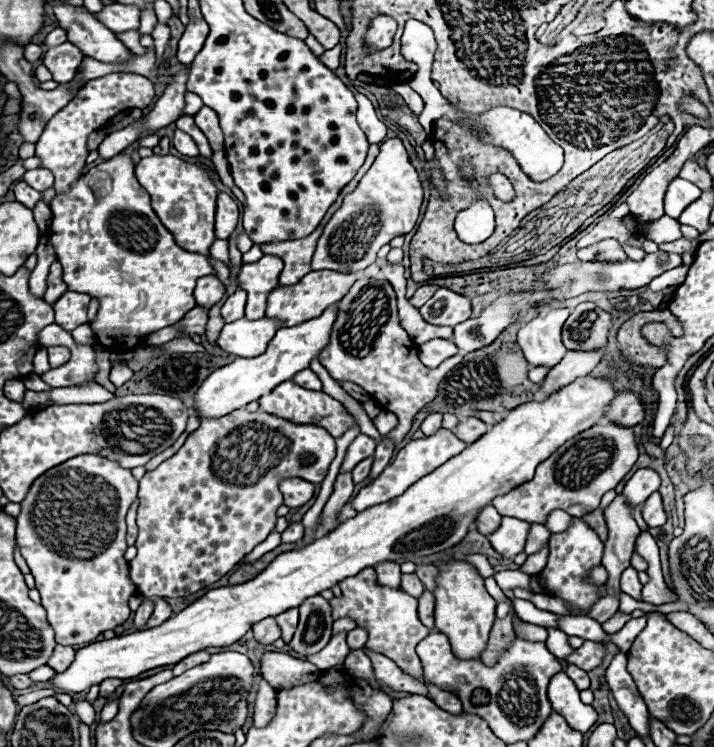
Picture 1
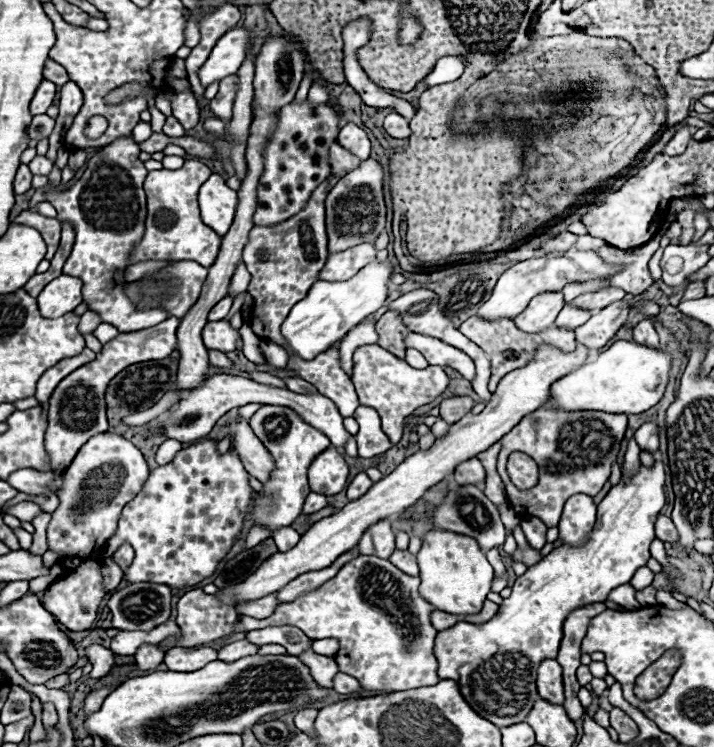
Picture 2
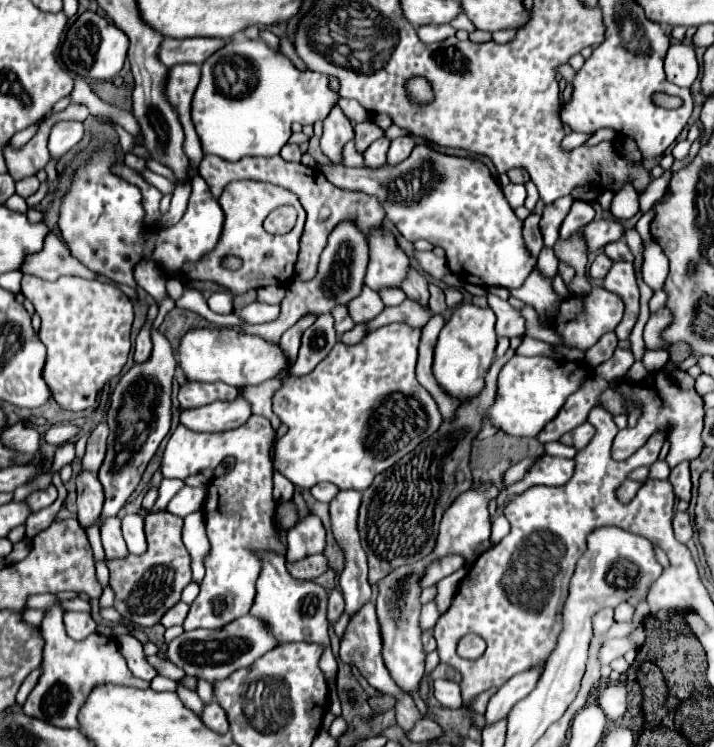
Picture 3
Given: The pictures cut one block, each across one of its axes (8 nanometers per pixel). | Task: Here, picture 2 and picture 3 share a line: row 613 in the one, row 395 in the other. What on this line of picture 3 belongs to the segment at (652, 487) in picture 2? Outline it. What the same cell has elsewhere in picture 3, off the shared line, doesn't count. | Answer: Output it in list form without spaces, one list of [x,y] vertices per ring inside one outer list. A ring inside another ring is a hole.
[[[514,356],[500,372],[496,402],[488,410],[488,418],[510,436],[538,436],[542,428],[558,416],[566,398],[580,390],[588,376],[590,370],[578,362],[560,362],[546,356]]]

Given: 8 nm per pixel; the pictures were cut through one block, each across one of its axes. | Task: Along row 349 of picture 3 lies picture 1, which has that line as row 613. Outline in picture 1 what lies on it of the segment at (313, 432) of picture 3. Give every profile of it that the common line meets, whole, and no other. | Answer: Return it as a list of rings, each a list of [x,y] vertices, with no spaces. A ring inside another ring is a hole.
[[[366,568],[366,570],[360,570],[356,576],[350,576],[350,578],[344,578],[340,584],[340,590],[342,590],[342,598],[334,598],[334,602],[330,602],[332,606],[332,614],[334,614],[334,620],[338,618],[344,618],[344,616],[352,616],[356,618],[356,624],[358,626],[364,626],[368,630],[368,642],[366,642],[366,648],[374,650],[374,652],[380,652],[380,654],[386,654],[390,660],[394,660],[406,674],[422,680],[428,690],[430,690],[430,696],[434,698],[434,702],[450,712],[450,714],[462,714],[462,706],[458,702],[458,696],[446,692],[446,690],[440,690],[440,688],[434,688],[430,686],[424,678],[422,678],[422,664],[420,664],[420,658],[416,656],[416,644],[426,638],[430,634],[430,628],[426,628],[420,618],[418,618],[418,612],[416,612],[416,600],[410,598],[410,594],[406,594],[404,590],[390,590],[386,586],[380,586],[376,582],[376,572],[374,568]]]

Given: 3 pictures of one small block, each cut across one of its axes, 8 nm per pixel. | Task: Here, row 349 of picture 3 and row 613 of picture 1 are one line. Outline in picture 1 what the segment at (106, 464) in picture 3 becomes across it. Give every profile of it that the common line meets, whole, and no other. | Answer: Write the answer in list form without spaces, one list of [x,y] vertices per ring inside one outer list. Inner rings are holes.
[[[154,598],[154,612],[150,616],[150,620],[146,622],[146,626],[158,626],[162,622],[166,622],[166,618],[172,616],[172,610],[168,606],[168,602],[164,602],[162,598]]]

